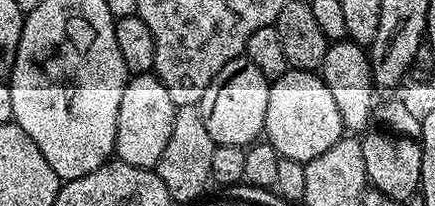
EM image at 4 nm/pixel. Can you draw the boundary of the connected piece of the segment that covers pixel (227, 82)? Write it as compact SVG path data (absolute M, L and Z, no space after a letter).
M246 56L229 60L213 84L205 88L205 96L199 101L198 108L205 120L209 136L213 136L216 146L233 144L244 148L252 145L263 134L265 108L269 104L269 79Z

